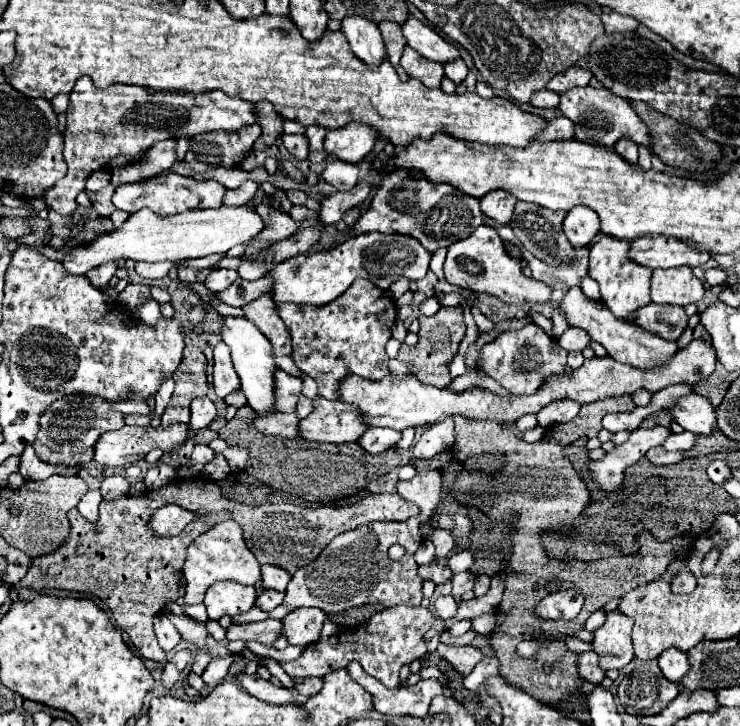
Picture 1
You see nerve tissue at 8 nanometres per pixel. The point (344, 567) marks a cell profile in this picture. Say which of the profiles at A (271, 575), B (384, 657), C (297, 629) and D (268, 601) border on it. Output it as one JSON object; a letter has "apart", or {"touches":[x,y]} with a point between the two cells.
{"A":{"touches":[287,583]},"B":{"touches":[404,605]},"C":{"touches":[307,606]},"D":{"touches":[279,603]}}

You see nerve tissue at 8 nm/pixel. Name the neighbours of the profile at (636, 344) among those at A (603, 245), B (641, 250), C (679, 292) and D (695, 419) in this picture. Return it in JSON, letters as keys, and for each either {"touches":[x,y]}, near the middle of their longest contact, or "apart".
{"A":{"touches":[612,312]},"B":"apart","C":"apart","D":"apart"}

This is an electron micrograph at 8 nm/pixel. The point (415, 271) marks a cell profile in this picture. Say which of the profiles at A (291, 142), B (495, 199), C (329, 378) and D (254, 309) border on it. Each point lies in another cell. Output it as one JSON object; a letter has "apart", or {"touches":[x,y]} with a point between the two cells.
{"A":"apart","B":"apart","C":{"touches":[336,298]},"D":{"touches":[273,301]}}

